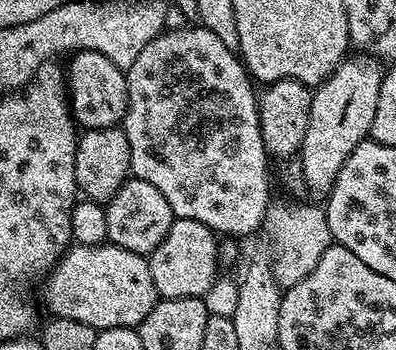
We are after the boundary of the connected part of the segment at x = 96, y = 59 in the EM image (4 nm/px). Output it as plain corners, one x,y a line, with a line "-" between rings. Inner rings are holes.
78,50
71,55
66,66
68,100
72,107
72,117
77,127
97,130
120,126
128,111
128,79
125,71
118,69
102,52

